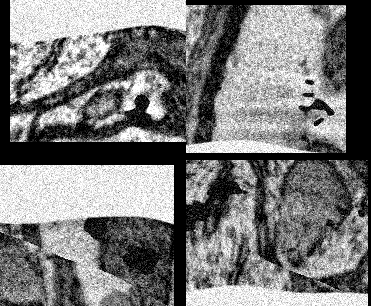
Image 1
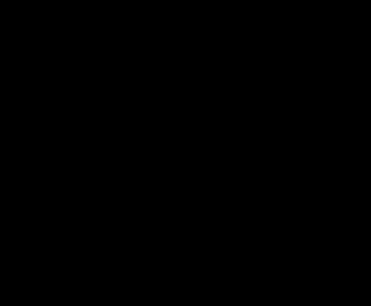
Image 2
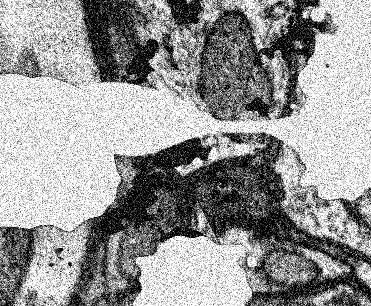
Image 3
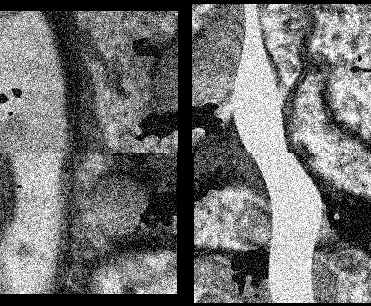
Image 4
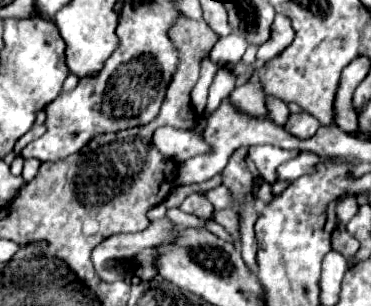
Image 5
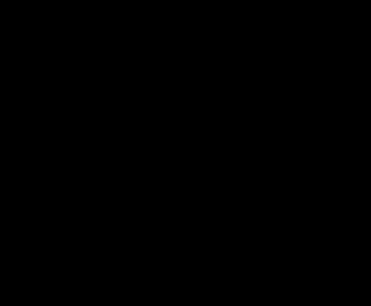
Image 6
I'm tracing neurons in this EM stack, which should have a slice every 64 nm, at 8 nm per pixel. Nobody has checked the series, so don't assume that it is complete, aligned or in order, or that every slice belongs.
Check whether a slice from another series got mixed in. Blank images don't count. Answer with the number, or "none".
5

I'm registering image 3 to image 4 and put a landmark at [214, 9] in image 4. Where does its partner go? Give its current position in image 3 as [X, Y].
[219, 1]

